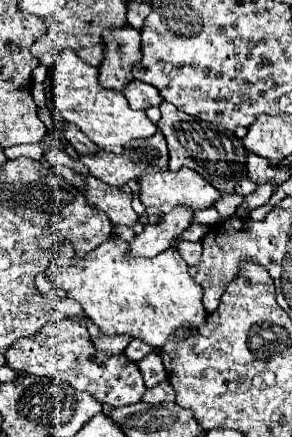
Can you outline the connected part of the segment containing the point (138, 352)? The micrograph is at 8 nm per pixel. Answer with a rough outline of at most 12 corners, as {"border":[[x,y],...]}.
{"border":[[138,338],[124,350],[130,362],[140,362],[148,352],[148,344]]}

